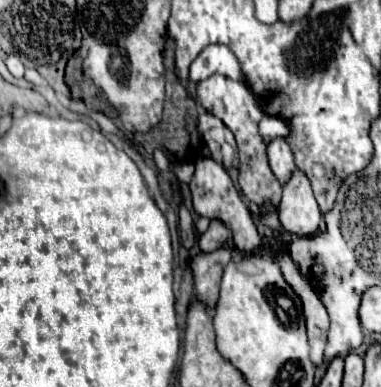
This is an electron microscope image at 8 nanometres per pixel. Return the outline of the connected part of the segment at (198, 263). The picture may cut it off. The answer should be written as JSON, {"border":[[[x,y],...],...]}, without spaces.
{"border":[[[217,249],[211,253],[197,253],[191,261],[195,277],[195,295],[207,307],[215,307],[219,299],[219,283],[225,265],[231,261],[231,249]]]}

